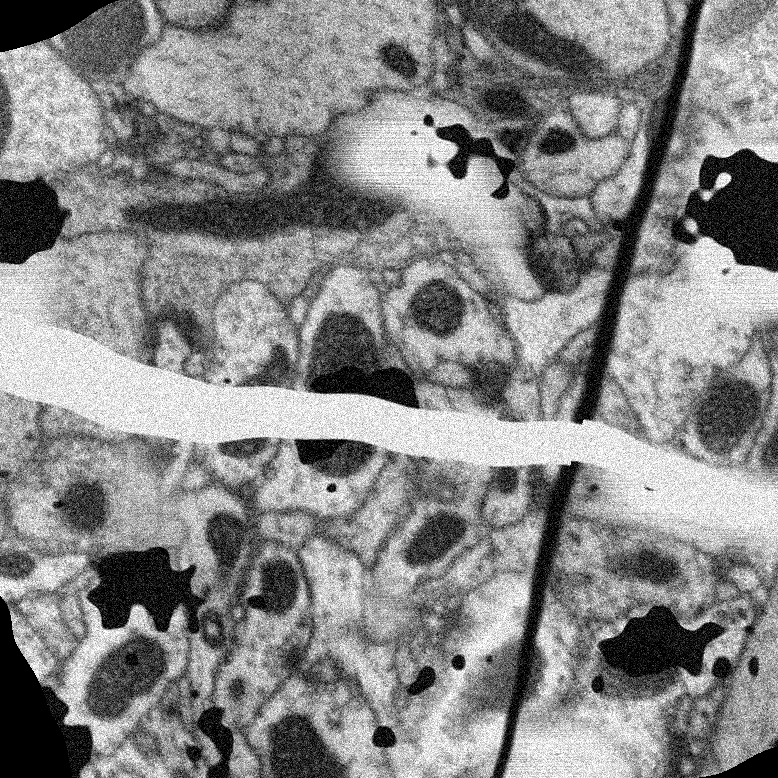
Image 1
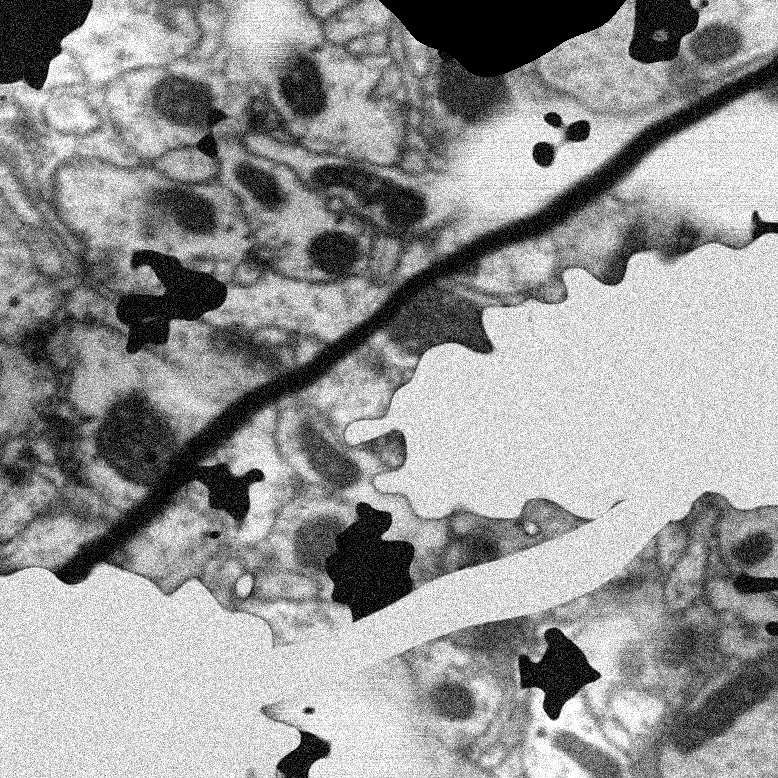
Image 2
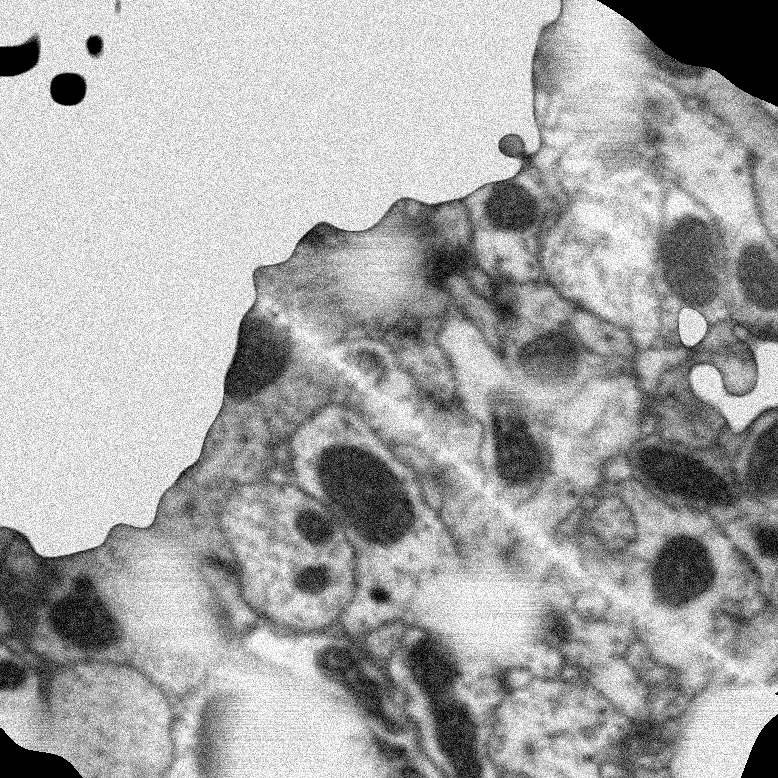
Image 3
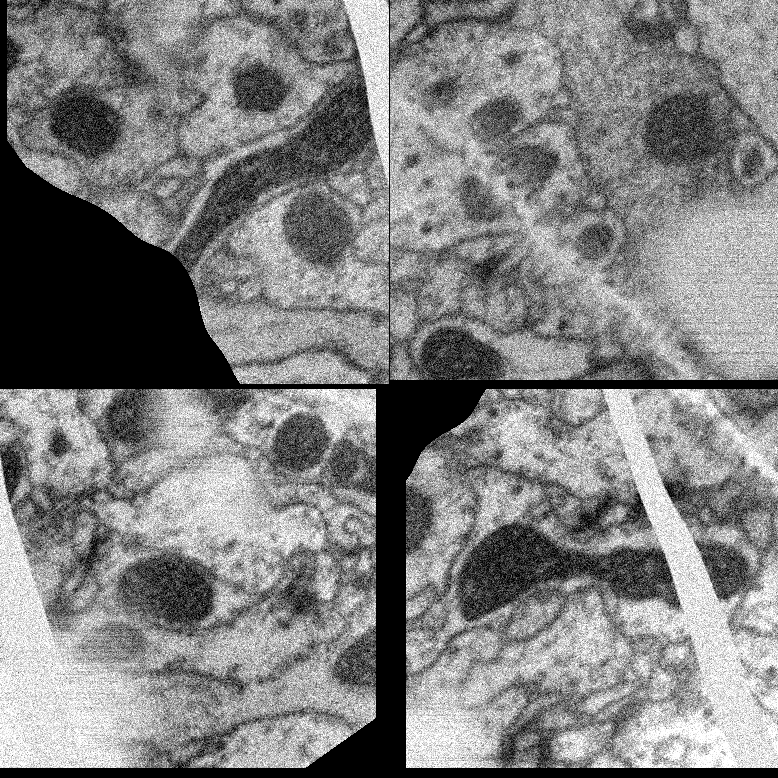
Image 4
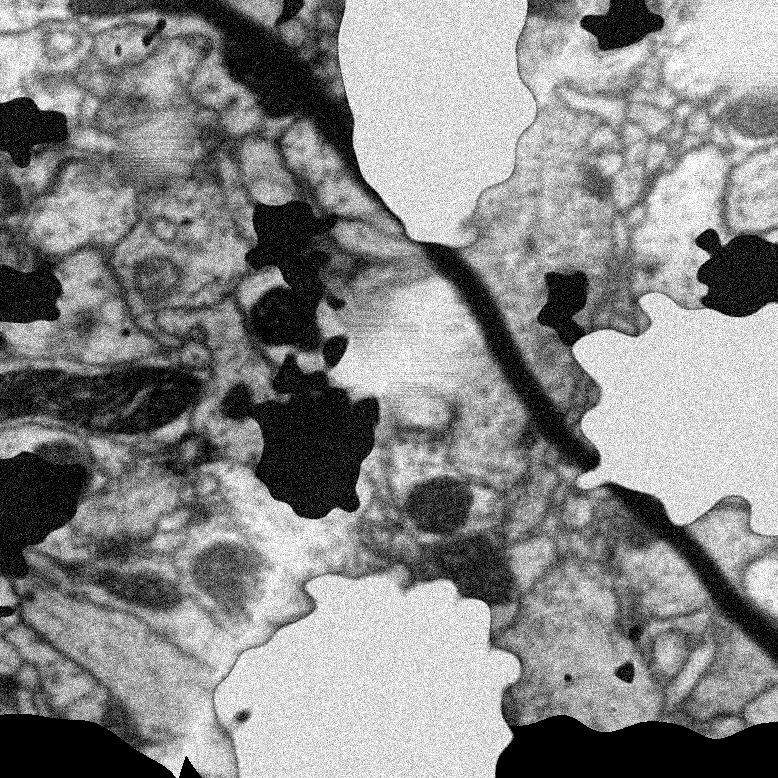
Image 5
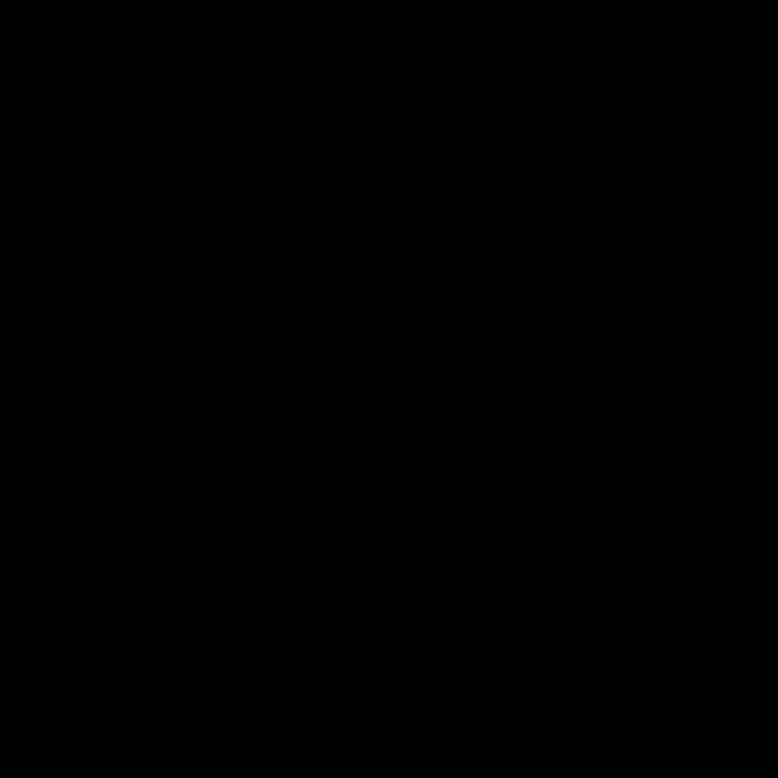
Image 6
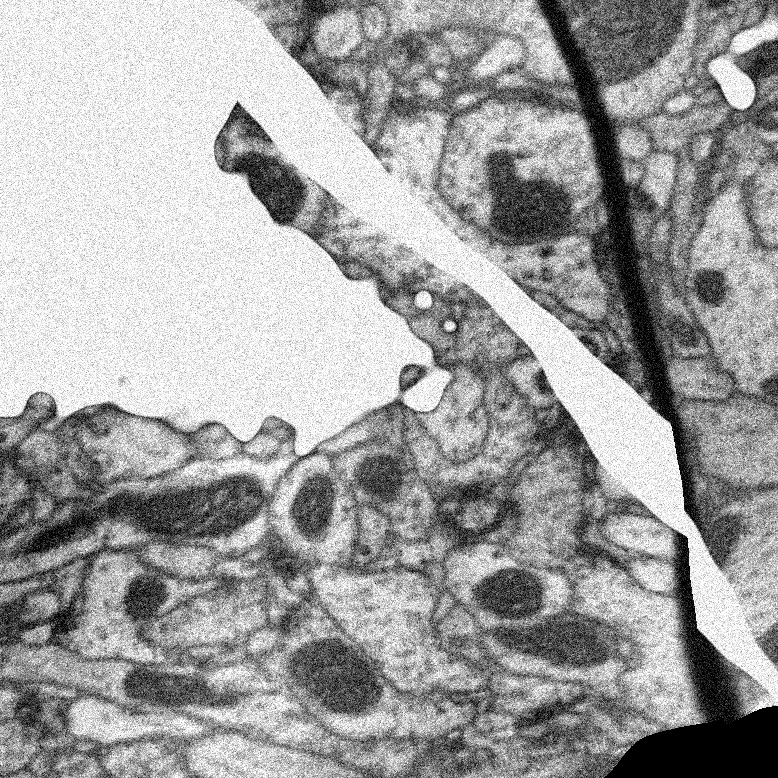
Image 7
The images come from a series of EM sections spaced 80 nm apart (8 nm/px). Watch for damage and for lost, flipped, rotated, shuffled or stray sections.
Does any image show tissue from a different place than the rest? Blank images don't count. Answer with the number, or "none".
none

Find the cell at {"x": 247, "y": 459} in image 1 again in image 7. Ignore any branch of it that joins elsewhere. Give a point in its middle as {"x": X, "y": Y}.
{"x": 515, "y": 133}

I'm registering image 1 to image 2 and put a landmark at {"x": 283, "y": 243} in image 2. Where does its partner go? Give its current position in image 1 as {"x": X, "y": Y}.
{"x": 285, "y": 649}

